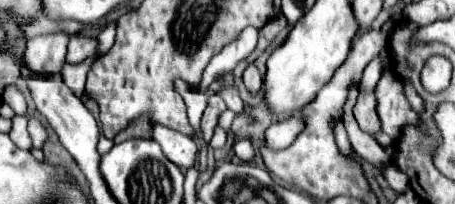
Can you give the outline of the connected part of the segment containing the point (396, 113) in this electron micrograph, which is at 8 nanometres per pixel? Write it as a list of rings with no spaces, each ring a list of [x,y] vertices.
[[[384,70],[382,78],[374,90],[378,100],[378,116],[382,122],[384,134],[388,134],[394,142],[400,136],[404,126],[422,126],[422,118],[410,108],[408,100],[402,92],[402,80],[394,74],[394,70]]]

